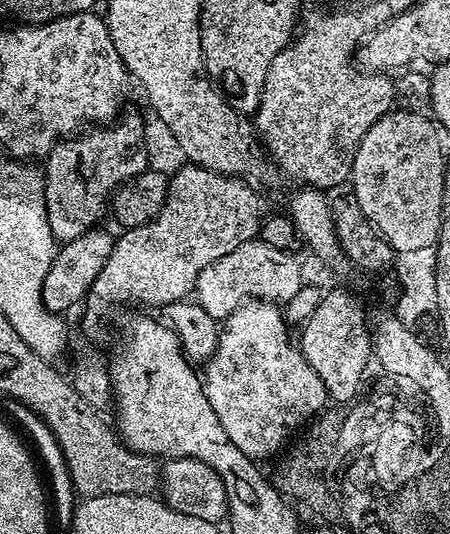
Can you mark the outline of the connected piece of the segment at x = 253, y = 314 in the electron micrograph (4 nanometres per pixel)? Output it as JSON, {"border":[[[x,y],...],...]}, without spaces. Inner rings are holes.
{"border":[[[246,301],[223,318],[216,350],[206,362],[208,370],[202,373],[204,394],[214,407],[214,415],[218,415],[218,423],[226,427],[234,447],[253,459],[275,458],[293,434],[330,401],[318,371],[306,363],[293,338],[288,338],[288,331],[290,325],[279,304]]]}

